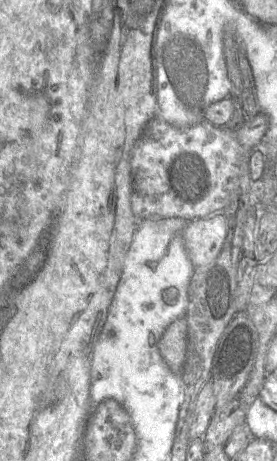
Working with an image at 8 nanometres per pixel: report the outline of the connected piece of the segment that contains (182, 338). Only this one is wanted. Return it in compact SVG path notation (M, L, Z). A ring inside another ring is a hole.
M186 317L173 321L159 340L160 355L169 369L182 376L186 360L188 343L188 326Z

